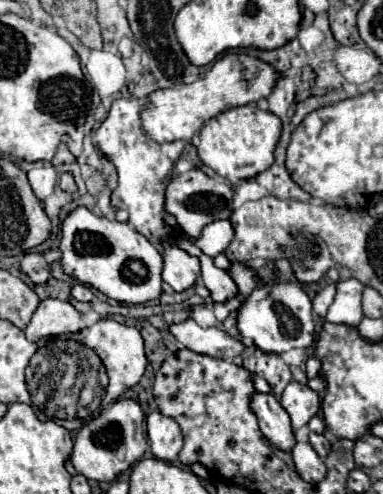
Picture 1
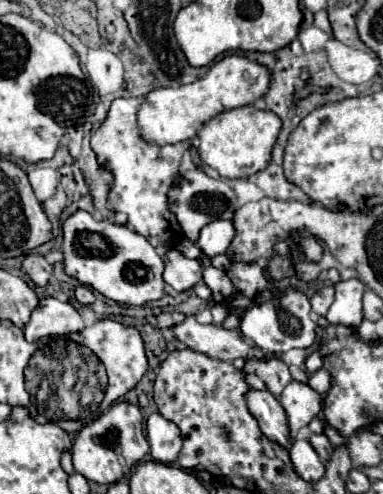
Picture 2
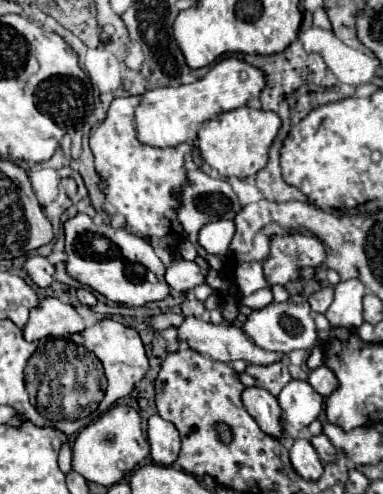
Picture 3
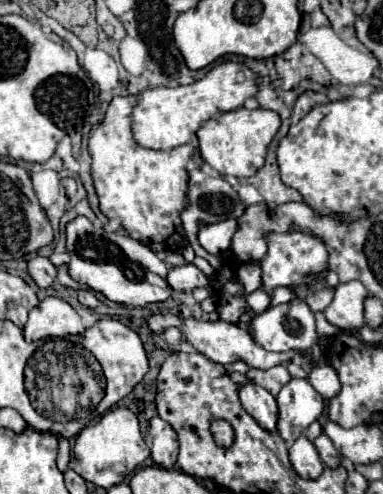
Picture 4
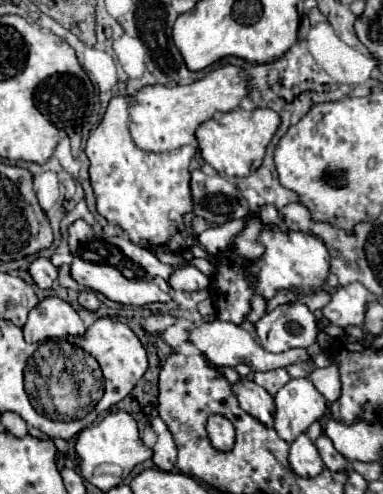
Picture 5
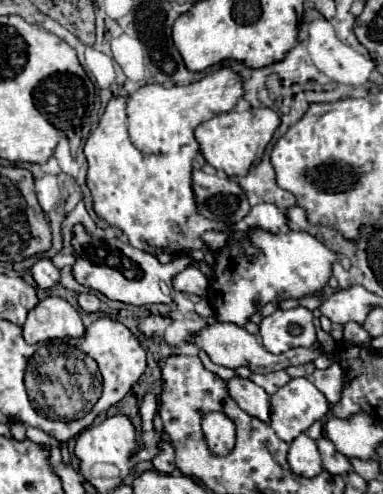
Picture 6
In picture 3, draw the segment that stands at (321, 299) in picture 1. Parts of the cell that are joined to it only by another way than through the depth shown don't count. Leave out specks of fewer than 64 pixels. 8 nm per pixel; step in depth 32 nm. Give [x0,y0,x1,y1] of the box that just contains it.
[308,286,334,314]

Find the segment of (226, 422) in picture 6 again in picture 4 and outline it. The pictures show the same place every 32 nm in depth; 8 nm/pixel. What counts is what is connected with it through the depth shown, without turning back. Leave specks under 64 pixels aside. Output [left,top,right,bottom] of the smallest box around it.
[210,418,234,448]

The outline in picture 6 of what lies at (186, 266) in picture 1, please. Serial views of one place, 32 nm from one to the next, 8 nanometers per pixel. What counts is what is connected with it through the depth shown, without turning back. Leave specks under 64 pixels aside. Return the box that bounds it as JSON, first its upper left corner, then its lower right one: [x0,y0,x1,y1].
[174,266,208,298]

